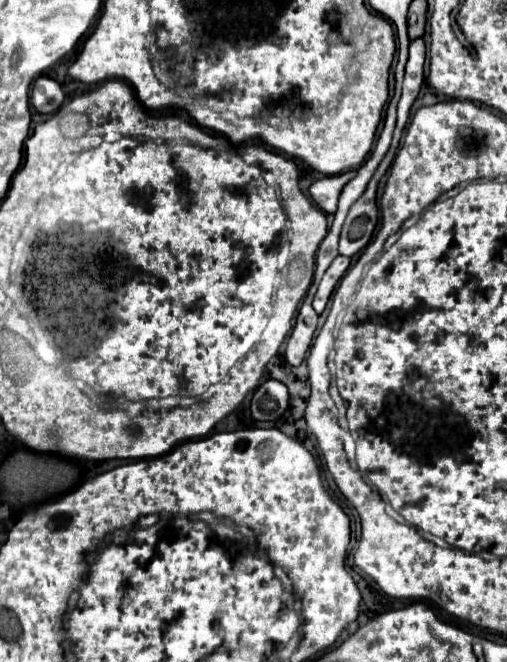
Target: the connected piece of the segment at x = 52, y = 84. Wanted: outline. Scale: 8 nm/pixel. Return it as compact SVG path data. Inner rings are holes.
M41 75L35 79L33 91L31 91L31 103L39 113L47 113L47 115L55 113L61 107L63 99L65 99L63 89L55 79L47 75Z

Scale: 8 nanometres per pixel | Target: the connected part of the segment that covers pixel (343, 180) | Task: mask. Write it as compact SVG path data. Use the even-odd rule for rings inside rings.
M347 171L341 173L339 177L323 177L319 181L315 181L309 187L309 193L313 197L313 201L325 211L325 213L335 213L337 209L337 199L341 189L347 185L347 181L351 181L355 177L357 171Z

